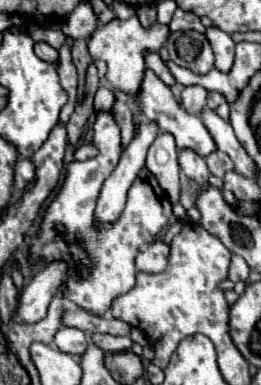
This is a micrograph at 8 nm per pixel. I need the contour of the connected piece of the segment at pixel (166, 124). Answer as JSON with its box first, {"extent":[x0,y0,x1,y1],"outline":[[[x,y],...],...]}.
{"extent":[135,68,215,156],"outline":[[[149,68],[145,70],[143,86],[139,88],[139,98],[135,98],[135,106],[143,114],[143,118],[155,120],[159,124],[159,130],[161,132],[173,134],[179,150],[181,148],[193,148],[201,156],[207,156],[209,152],[215,150],[215,142],[213,142],[211,134],[207,132],[207,128],[203,126],[201,118],[199,116],[193,116],[193,114],[187,114],[185,110],[181,110],[181,106],[177,104],[177,100],[171,94],[171,88],[169,86],[163,86],[163,82],[159,82],[159,76],[153,70],[149,70]]]}

